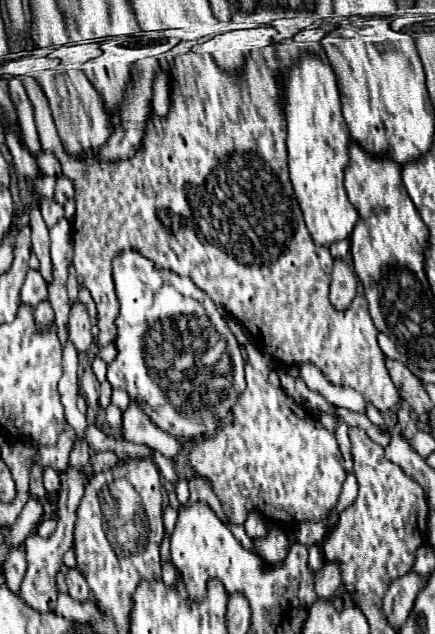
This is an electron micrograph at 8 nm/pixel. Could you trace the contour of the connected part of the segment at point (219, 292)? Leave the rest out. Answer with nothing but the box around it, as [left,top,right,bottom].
[22,39,398,413]

